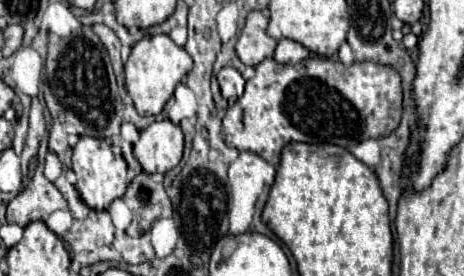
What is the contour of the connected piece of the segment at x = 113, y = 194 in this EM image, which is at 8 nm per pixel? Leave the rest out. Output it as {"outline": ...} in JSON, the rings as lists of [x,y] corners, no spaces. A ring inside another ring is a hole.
{"outline":[[[82,136],[74,146],[72,170],[76,174],[76,190],[86,206],[92,210],[108,210],[116,198],[122,198],[128,186],[126,180],[126,162],[116,162],[116,156],[106,140]]]}

